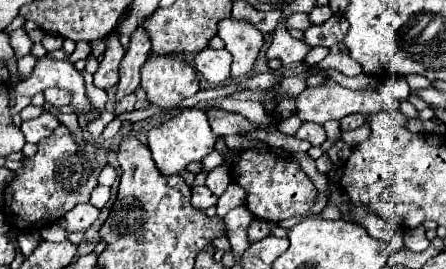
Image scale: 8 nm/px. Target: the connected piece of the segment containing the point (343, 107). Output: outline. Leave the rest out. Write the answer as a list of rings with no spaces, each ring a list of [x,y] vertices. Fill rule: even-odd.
[[[326,79],[326,83],[306,87],[296,97],[296,115],[302,121],[324,125],[326,121],[340,121],[352,113],[378,113],[382,105],[384,103],[378,91],[352,91],[338,85],[334,79]]]

